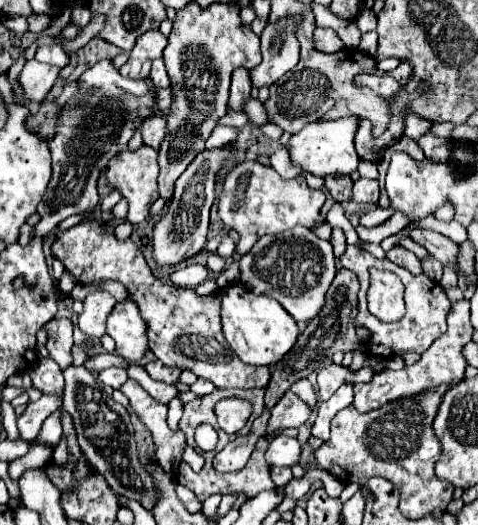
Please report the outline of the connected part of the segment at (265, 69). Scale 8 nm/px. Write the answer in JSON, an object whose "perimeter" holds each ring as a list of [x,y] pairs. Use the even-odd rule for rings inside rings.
{"perimeter":[[[285,17],[273,25],[267,25],[261,35],[261,55],[263,61],[251,69],[251,85],[271,87],[287,71],[291,71],[299,61],[299,43],[295,37],[297,21]]]}

